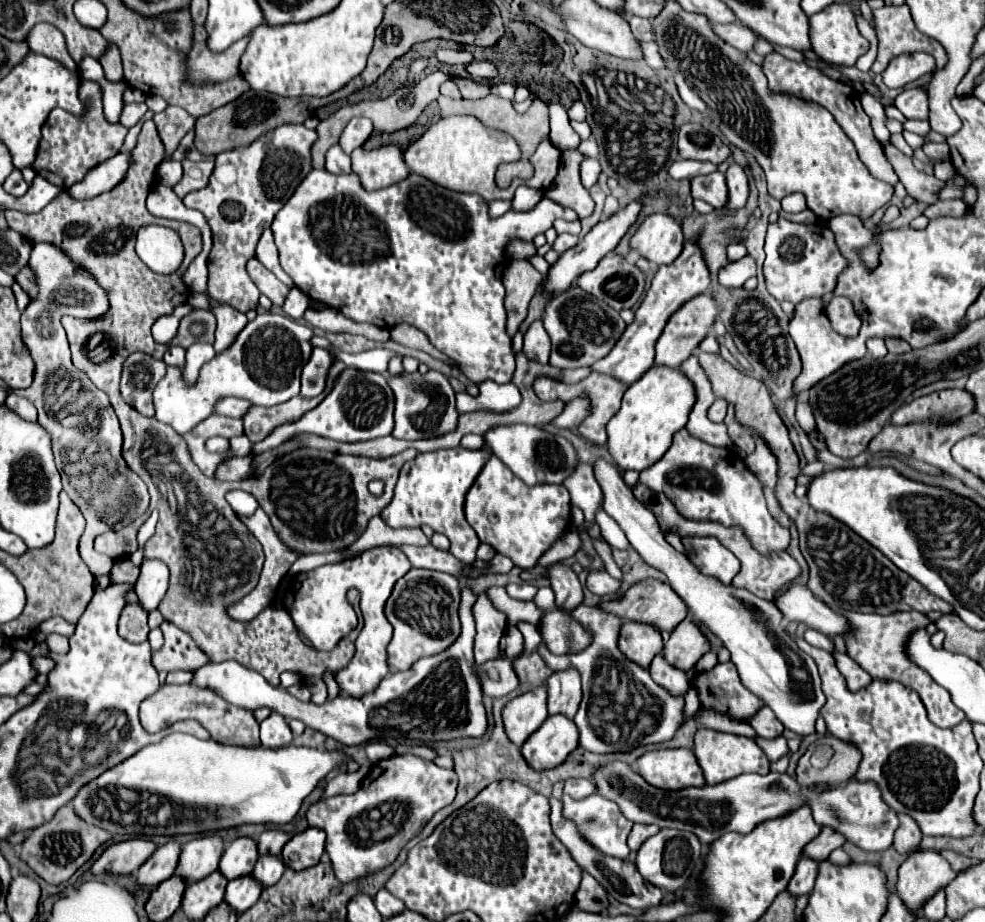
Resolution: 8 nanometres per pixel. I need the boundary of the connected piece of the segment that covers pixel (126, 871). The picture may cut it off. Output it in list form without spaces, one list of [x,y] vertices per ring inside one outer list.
[[[145,839],[121,841],[107,847],[101,857],[93,863],[93,875],[109,873],[109,875],[135,875],[137,869],[145,863],[145,859],[155,851],[155,843]]]

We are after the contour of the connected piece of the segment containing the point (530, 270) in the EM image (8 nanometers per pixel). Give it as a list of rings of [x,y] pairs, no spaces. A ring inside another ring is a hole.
[[[515,259],[503,271],[503,285],[507,289],[505,309],[507,309],[507,335],[513,337],[527,317],[529,301],[533,299],[543,275],[527,261]]]

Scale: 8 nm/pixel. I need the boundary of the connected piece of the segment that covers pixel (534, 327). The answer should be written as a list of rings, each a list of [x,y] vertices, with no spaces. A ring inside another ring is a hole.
[[[541,321],[531,323],[531,327],[525,333],[525,347],[523,347],[527,359],[537,363],[549,363],[549,349],[551,349],[551,343],[543,323]]]

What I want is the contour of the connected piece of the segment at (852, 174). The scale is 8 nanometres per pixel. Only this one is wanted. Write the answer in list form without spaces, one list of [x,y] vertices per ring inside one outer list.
[[[665,1],[663,11],[649,21],[653,25],[653,41],[673,73],[683,103],[705,113],[729,143],[757,159],[765,171],[771,197],[781,201],[785,195],[803,193],[807,207],[821,219],[841,213],[867,219],[891,201],[893,187],[875,179],[863,167],[855,145],[835,123],[835,117],[817,103],[771,91],[761,67],[747,53],[723,43],[705,15],[687,13],[679,3]]]

